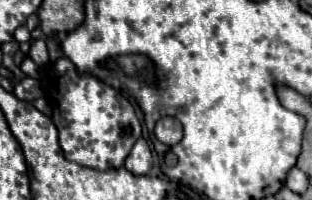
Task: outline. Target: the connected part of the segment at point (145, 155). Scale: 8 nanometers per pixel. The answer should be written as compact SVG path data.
M141 137L141 139L133 145L129 157L125 159L125 167L127 167L133 175L145 175L145 173L149 173L151 163L153 163L151 149L149 149L147 141Z

